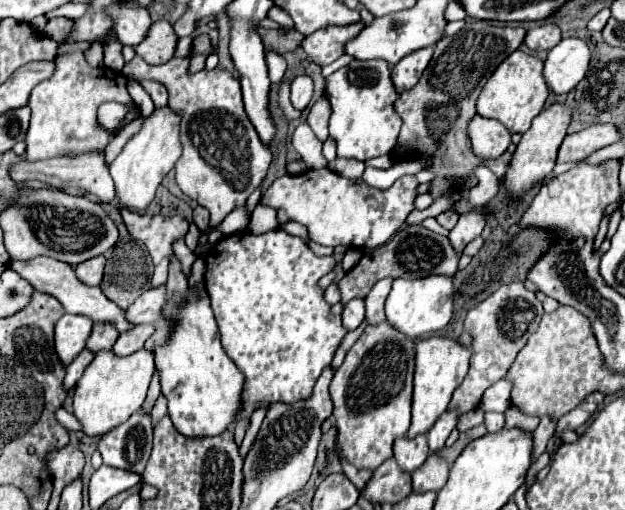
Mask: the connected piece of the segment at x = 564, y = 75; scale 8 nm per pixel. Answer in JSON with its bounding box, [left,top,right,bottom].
[545,37,589,95]

